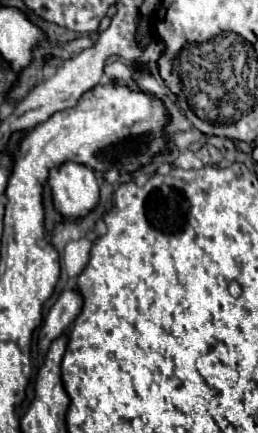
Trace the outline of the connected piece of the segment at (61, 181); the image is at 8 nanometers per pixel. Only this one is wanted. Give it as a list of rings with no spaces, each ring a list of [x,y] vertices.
[[[64,162],[62,166],[52,168],[48,184],[52,188],[54,208],[70,220],[82,218],[98,204],[100,192],[96,176],[84,164]]]

